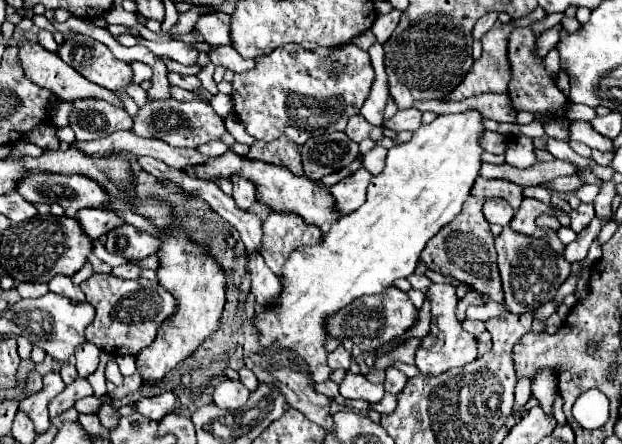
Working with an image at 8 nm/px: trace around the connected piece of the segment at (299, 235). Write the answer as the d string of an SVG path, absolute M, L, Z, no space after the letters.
M271 212L263 222L263 248L261 256L265 264L279 274L285 258L299 246L317 244L321 238L321 230L313 224L307 224L299 214L277 214Z

